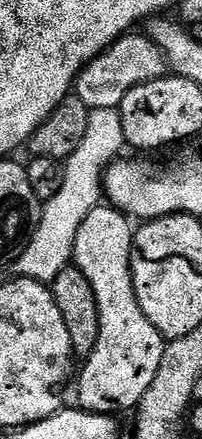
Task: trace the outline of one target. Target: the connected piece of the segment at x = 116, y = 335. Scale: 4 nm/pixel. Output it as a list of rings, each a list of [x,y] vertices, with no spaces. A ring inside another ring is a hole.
[[[99,204],[82,221],[74,241],[72,262],[90,280],[100,317],[98,344],[80,374],[78,406],[92,414],[120,416],[123,410],[135,411],[162,364],[164,337],[146,320],[132,283],[133,233],[128,215],[111,204]]]

